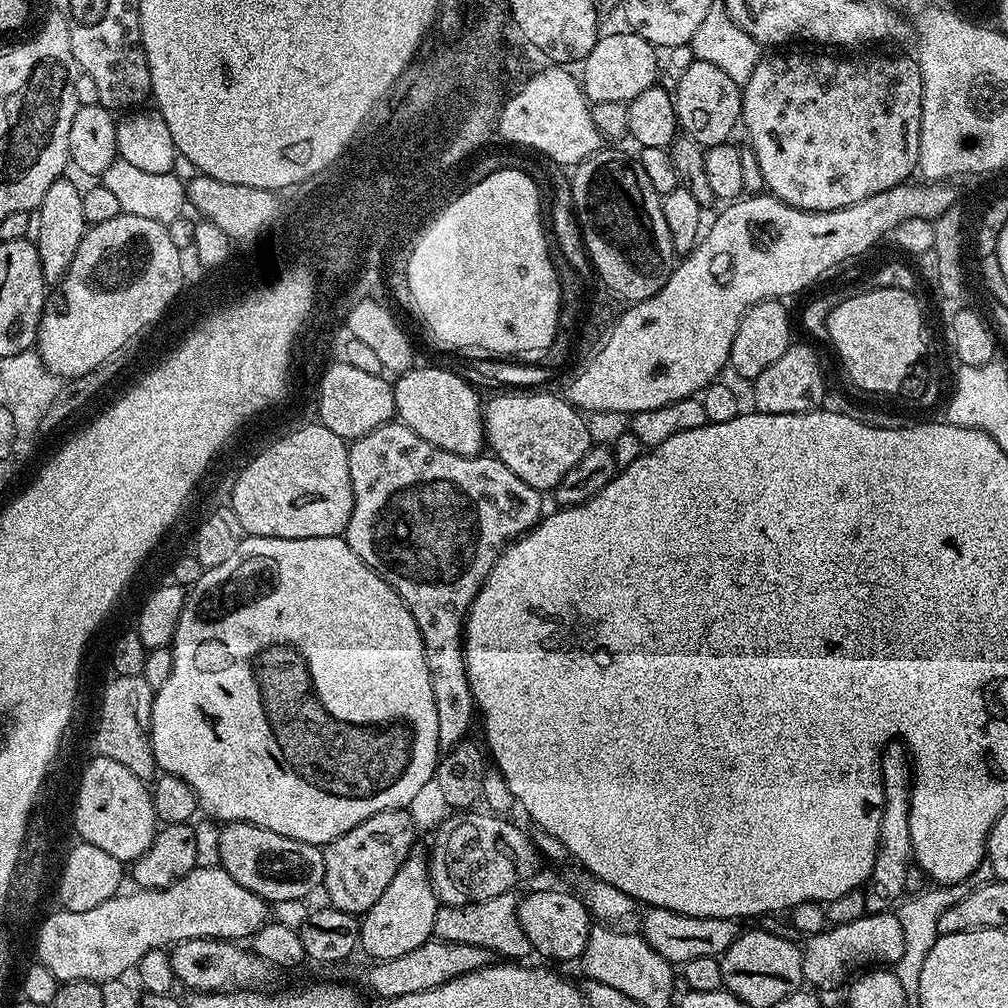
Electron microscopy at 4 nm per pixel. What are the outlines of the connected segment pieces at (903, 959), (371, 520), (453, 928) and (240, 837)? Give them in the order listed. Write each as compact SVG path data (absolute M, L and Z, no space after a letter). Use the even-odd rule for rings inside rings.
M986 858L965 880L959 880L956 884L943 885L941 888L933 888L934 890L926 890L910 900L905 899L900 904L903 905L899 909L897 908L896 915L900 920L900 924L902 924L905 948L904 954L894 964L894 973L900 984L902 984L907 997L914 998L919 995L922 964L925 961L926 954L929 953L930 947L934 946L934 942L939 936L937 924L938 918L942 916L942 911L954 907L955 904L962 901L974 890L978 890L978 886L991 884L993 879L992 867Z
M389 422L370 430L370 434L360 436L358 439L351 441L348 450L348 461L350 462L350 482L352 483L352 493L354 494L354 506L350 514L350 522L346 529L346 539L350 550L362 558L362 562L370 565L376 573L382 577L392 589L395 590L404 604L410 610L414 622L420 631L420 637L424 643L424 653L426 654L426 666L430 670L430 686L434 690L434 707L438 709L438 742L441 749L447 750L453 748L469 735L472 728L472 716L477 715L478 709L476 700L470 690L470 682L466 674L466 662L464 661L464 621L468 618L468 611L478 594L478 590L484 584L484 580L490 574L494 562L498 562L500 555L504 553L505 548L514 540L519 540L525 532L531 532L537 524L540 523L545 515L544 508L545 497L537 492L518 474L514 474L507 468L502 461L497 460L491 454L481 454L478 456L459 456L450 454L414 434L407 426L399 422Z
M502 895L457 908L442 906L436 912L435 935L441 940L482 946L502 958L524 958L527 952L533 951L533 946L522 930L517 909L508 899L507 895Z
M241 820L228 822L223 825L224 828L220 832L220 841L217 842L216 848L220 851L219 867L226 870L226 874L230 874L230 878L234 878L234 882L238 882L238 886L246 886L246 890L250 890L254 894L258 894L265 902L277 904L278 902L286 902L287 900L304 900L312 891L319 889L324 882L324 848L315 844L307 844L306 842L298 842L294 838L286 838L282 834L274 834L274 830L266 830L257 824L247 824Z

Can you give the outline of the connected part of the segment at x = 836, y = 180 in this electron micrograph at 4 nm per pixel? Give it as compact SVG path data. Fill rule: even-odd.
M792 52L789 56L765 55L761 58L758 62L758 66L754 66L754 74L750 74L748 83L743 85L742 88L742 128L748 131L748 140L752 143L749 144L750 150L756 155L758 170L762 170L765 189L782 202L786 202L795 208L801 208L807 212L825 212L826 210L838 210L846 206L854 206L854 202L862 202L874 194L882 194L882 190L890 190L894 186L905 183L905 181L911 177L908 175L910 175L911 172L915 173L920 163L920 119L922 118L922 98L924 97L920 65L911 55L908 56L848 56L843 60L840 56L811 56L808 52Z

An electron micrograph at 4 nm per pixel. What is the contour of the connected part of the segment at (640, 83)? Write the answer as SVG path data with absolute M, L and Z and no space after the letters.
M623 30L624 32L612 32L609 36L601 35L596 44L590 50L590 54L584 57L584 80L582 76L582 91L592 104L602 102L627 102L632 100L642 90L653 87L656 80L656 54L657 49L646 38L640 37L636 32Z

